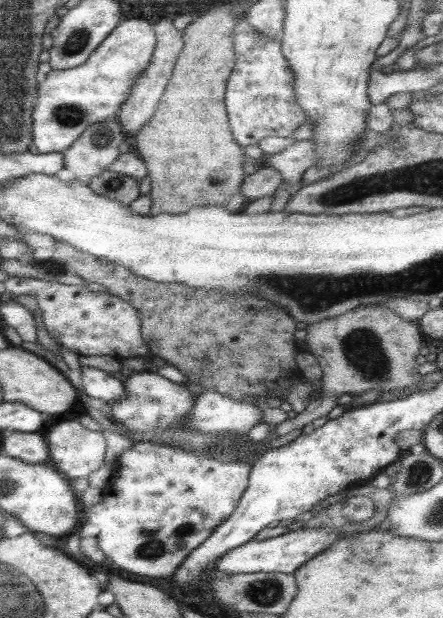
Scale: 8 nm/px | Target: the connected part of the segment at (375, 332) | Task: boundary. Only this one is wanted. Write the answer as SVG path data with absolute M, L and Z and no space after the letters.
M374 306L372 309L351 309L342 315L323 319L313 324L306 324L304 327L305 349L308 349L314 359L317 359L318 365L322 371L322 386L317 396L310 398L304 411L297 413L291 419L286 418L281 423L271 427L271 434L266 439L273 439L288 435L294 429L301 429L306 423L311 423L314 419L326 416L331 409L337 405L336 399L342 393L352 393L353 396L361 395L368 390L378 390L378 395L394 389L402 389L412 383L420 385L422 375L416 373L416 355L424 351L423 334L417 324L417 321L404 321L396 317L392 311L386 307Z

